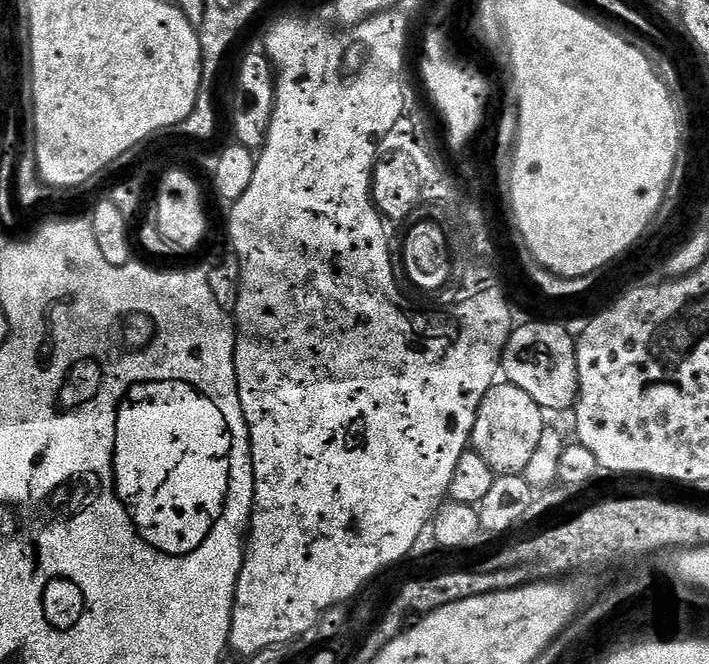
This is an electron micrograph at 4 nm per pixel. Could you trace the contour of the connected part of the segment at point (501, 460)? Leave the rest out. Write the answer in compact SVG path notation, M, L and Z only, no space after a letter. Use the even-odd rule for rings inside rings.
M497 382L482 398L482 406L476 411L474 430L470 437L471 447L497 474L520 474L530 462L534 450L538 450L538 442L546 427L546 413L543 408L526 394L526 390L518 390L518 386L507 382Z

